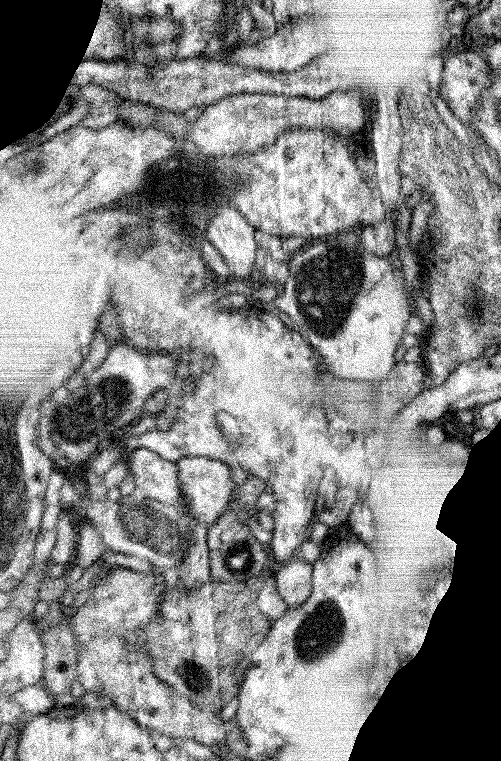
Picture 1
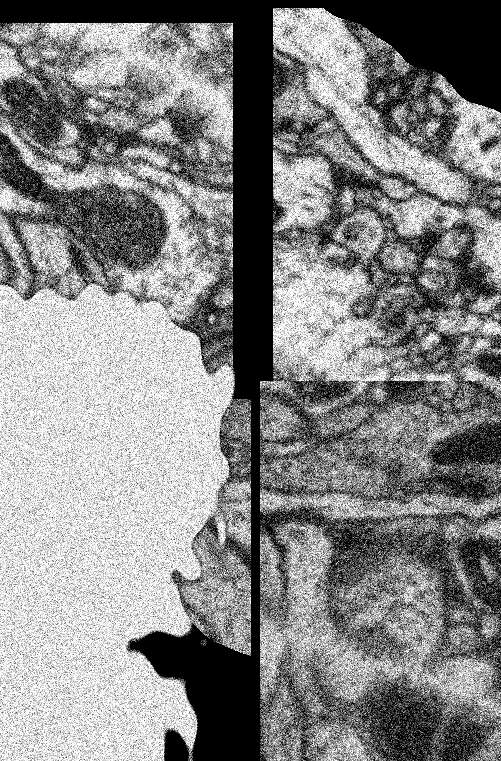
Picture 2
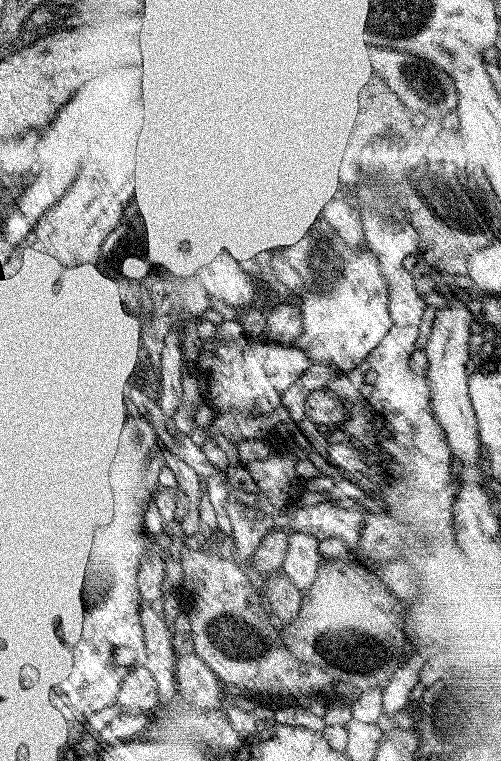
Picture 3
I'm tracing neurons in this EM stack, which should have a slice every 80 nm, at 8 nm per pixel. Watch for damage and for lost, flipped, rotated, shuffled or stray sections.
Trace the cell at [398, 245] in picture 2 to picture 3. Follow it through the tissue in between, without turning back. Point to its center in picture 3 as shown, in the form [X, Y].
[322, 408]

